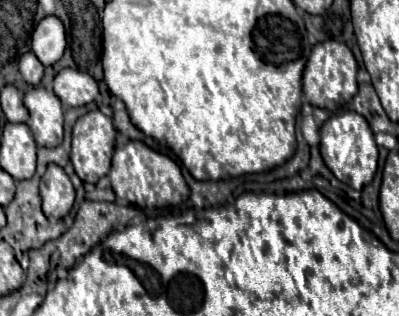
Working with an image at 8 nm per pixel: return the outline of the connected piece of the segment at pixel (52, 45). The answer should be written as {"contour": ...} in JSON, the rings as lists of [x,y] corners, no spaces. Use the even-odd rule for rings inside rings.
{"contour":[[[46,16],[32,34],[32,52],[44,64],[56,64],[66,50],[66,32],[56,16]]]}

